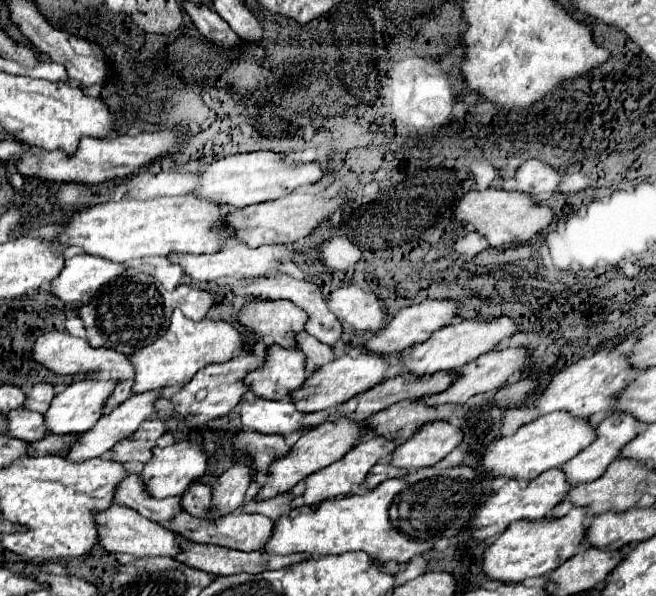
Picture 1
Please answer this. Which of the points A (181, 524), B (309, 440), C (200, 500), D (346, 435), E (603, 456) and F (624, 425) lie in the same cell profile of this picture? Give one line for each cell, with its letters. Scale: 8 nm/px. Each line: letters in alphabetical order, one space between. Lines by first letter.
A
B D
C
E F

